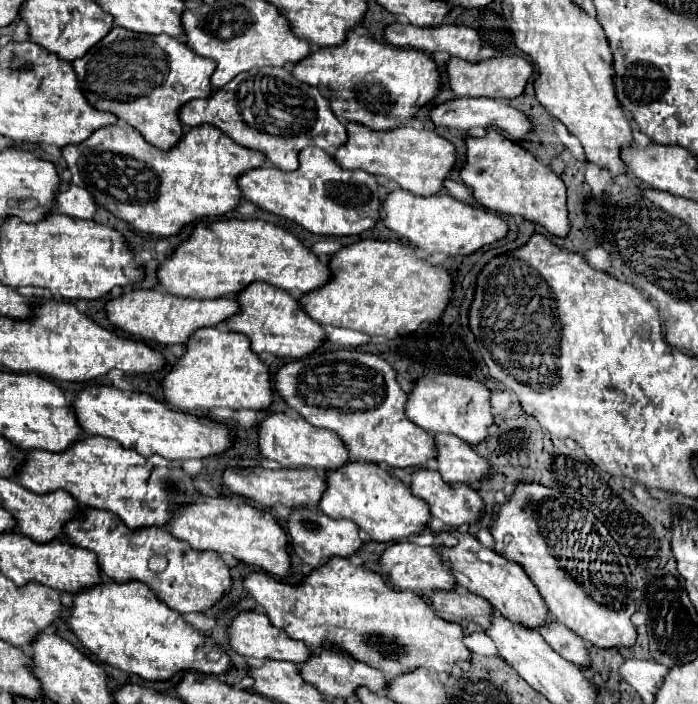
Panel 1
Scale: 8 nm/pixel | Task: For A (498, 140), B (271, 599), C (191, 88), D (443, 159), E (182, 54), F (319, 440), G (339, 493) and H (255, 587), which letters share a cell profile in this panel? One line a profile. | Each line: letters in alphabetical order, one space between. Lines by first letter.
A
B H
C E
D
F
G

